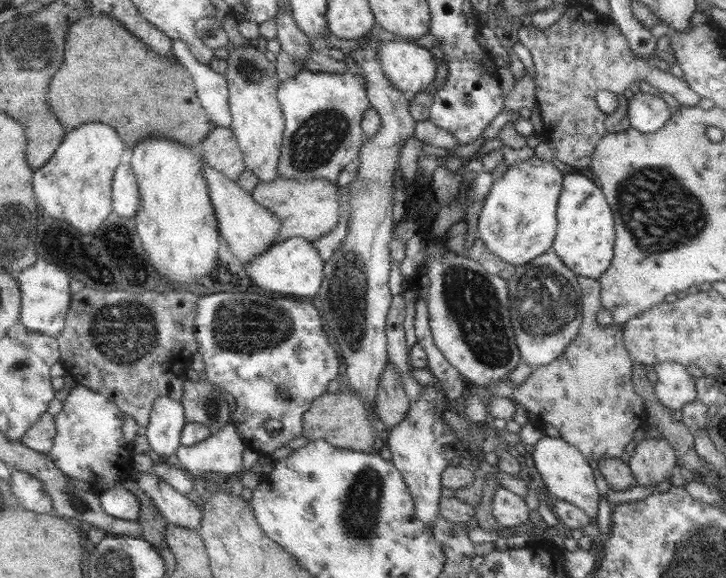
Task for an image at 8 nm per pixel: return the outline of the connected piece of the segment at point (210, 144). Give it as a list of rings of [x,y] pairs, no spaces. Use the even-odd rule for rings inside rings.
[[[216,126],[201,142],[198,150],[207,164],[231,180],[239,180],[239,176],[245,172],[246,159],[242,147],[230,128]]]

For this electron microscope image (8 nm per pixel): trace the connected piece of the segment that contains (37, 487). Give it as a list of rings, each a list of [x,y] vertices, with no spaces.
[[[13,470],[10,484],[22,505],[33,512],[54,513],[54,501],[38,477],[25,471]]]

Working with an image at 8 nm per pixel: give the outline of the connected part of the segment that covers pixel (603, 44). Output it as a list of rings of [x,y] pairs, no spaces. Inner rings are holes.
[[[573,1],[568,4],[566,13],[547,30],[539,30],[532,24],[522,27],[517,33],[517,40],[522,43],[532,55],[535,67],[535,86],[537,91],[537,107],[543,120],[543,137],[549,142],[556,158],[563,164],[586,170],[593,158],[594,148],[602,136],[623,132],[630,127],[626,117],[626,100],[622,94],[625,89],[639,86],[643,81],[659,92],[670,94],[679,105],[696,106],[700,96],[690,90],[682,79],[672,76],[669,71],[659,70],[647,60],[632,55],[626,38],[619,30],[619,25],[608,19],[608,16],[595,12],[591,4]],[[599,90],[612,92],[616,96],[616,109],[611,114],[603,114],[595,104],[594,94]]]

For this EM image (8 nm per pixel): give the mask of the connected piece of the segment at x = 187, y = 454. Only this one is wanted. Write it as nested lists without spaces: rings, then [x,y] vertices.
[[[229,422],[204,442],[195,446],[183,445],[175,461],[191,474],[198,485],[203,485],[205,476],[211,472],[222,477],[242,473],[245,470],[243,454],[247,448],[235,424]]]

